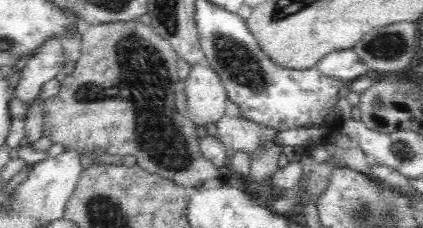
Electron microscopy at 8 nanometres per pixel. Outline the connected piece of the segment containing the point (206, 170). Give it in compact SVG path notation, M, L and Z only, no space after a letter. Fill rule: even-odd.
M133 19L84 27L84 30L81 32L80 42L81 55L75 61L73 71L59 81L59 93L56 93L51 99L42 101L41 112L43 115L44 138L47 138L52 144L61 144L61 147L65 148L65 151L78 151L81 155L85 155L87 152L95 152L96 150L101 150L101 152L106 152L109 155L120 155L120 157L123 155L133 155L137 160L136 165L146 173L157 175L161 179L167 179L187 190L203 187L206 184L220 180L218 170L203 157L200 139L196 133L196 126L187 116L181 116L175 108L174 89L178 83L178 56L169 41L159 37L159 34L151 26L145 25L137 19Z

